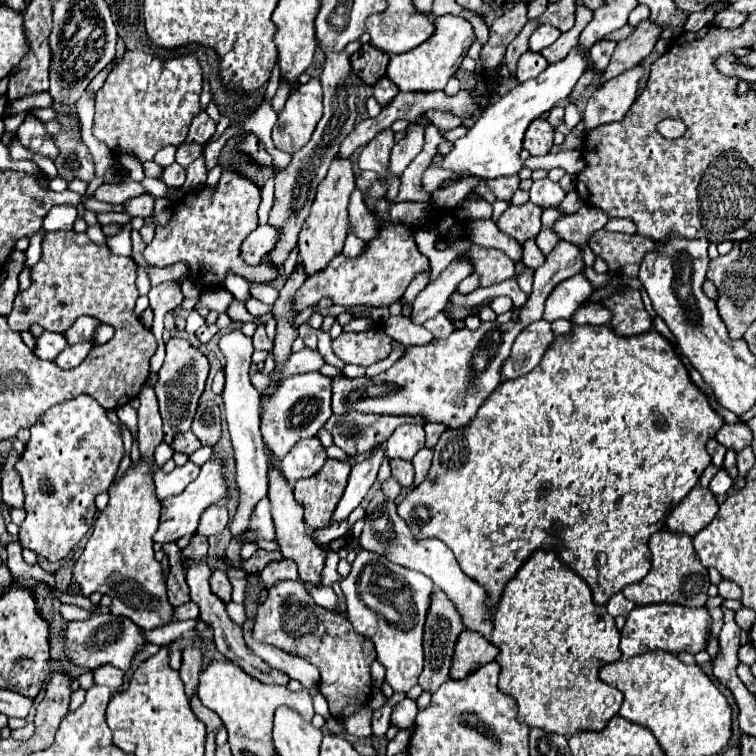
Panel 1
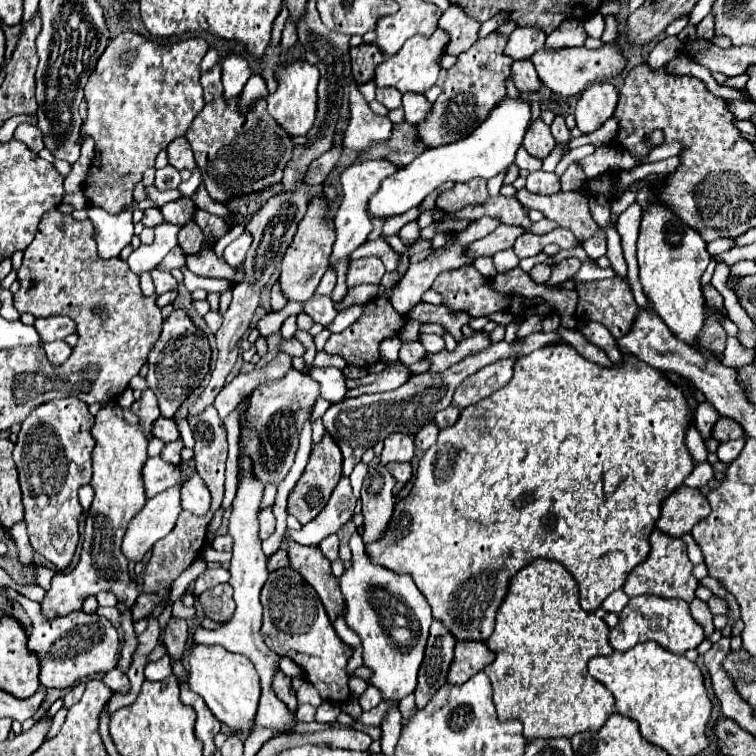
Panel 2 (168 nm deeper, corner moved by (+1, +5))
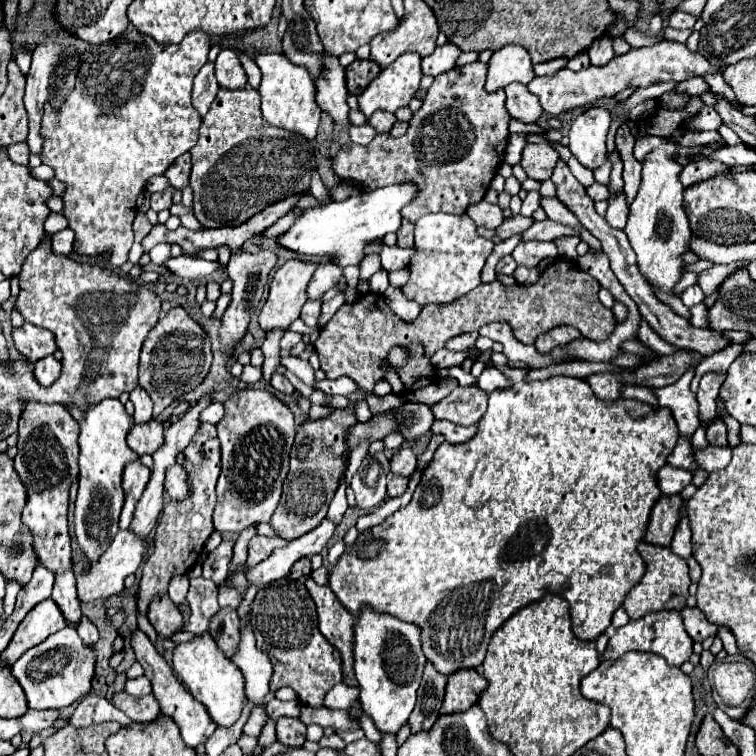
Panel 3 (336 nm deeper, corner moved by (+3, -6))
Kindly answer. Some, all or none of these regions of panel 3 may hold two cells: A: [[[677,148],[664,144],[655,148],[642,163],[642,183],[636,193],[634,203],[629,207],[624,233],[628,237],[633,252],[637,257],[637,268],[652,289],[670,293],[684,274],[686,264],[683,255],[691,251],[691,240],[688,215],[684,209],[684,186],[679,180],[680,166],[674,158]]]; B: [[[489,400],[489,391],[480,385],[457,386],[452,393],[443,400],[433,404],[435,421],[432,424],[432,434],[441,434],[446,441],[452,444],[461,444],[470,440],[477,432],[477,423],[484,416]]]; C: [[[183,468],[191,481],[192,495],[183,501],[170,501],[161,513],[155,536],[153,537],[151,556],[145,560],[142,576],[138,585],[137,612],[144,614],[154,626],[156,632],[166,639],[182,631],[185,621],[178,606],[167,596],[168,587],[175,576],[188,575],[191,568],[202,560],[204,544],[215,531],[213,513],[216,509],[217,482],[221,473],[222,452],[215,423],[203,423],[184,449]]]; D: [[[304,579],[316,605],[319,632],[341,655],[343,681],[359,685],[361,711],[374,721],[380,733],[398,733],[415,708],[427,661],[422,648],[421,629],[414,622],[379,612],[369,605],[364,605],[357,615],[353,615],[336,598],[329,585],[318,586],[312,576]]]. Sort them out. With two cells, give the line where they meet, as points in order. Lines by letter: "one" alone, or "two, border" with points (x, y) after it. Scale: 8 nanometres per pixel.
A: one
B: two, border (435, 420), (447, 419), (460, 426), (476, 425)
C: two, border (166, 595), (157, 595), (149, 603), (147, 615)
D: two, border (355, 615), (352, 626), (352, 668), (357, 684)

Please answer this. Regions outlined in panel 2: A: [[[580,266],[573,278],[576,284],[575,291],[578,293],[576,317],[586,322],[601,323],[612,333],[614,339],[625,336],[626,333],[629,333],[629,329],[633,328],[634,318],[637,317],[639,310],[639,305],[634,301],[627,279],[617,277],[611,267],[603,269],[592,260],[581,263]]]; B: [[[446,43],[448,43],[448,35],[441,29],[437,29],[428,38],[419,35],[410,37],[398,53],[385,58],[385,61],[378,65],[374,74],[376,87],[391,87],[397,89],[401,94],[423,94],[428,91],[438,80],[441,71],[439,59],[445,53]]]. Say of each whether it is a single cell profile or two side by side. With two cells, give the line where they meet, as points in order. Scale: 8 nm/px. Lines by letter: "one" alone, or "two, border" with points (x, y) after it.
A: two, border (616, 276), (585, 282), (581, 280), (575, 281)
B: one

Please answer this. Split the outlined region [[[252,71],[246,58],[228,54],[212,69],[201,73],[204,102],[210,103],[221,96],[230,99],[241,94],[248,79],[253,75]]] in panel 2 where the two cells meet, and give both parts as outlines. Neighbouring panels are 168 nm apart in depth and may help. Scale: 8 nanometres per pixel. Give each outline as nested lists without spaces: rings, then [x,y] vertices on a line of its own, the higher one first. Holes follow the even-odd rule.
[[[228,54],[222,58],[220,64],[223,97],[230,99],[241,94],[248,79],[253,75],[247,59],[241,55]]]
[[[215,64],[206,73],[201,73],[200,83],[203,87],[203,99],[205,103],[210,103],[213,99],[223,96],[221,64]]]

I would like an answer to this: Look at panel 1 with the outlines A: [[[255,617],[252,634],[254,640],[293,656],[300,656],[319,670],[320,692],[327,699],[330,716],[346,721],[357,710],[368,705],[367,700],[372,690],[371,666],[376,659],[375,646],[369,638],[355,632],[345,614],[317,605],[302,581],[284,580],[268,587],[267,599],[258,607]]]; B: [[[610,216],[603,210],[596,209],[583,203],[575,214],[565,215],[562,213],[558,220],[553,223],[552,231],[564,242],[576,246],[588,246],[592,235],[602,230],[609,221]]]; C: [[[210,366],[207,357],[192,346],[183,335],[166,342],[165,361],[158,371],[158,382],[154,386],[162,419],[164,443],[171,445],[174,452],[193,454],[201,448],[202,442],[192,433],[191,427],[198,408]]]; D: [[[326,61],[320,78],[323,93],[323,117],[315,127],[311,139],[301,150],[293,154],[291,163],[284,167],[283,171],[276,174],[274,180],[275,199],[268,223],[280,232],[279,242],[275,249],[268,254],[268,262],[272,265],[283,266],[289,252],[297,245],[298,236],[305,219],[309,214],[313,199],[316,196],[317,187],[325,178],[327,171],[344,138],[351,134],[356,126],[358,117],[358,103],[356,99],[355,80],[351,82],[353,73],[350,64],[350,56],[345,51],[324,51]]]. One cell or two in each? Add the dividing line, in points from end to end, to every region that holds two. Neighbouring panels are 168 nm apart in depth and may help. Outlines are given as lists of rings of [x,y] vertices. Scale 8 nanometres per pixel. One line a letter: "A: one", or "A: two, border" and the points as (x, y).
A: one
B: one
C: two, border (190, 431), (179, 432), (171, 440), (171, 445)
D: one

